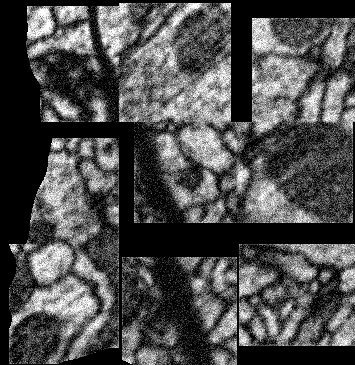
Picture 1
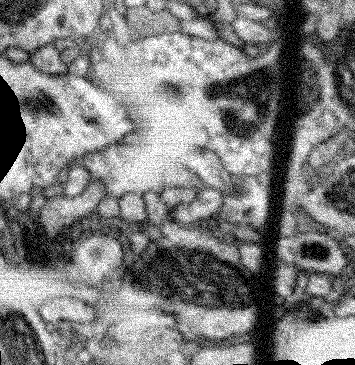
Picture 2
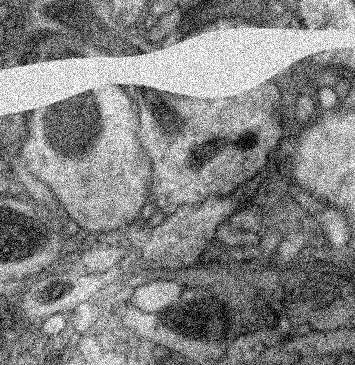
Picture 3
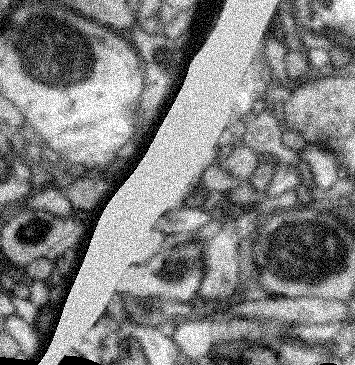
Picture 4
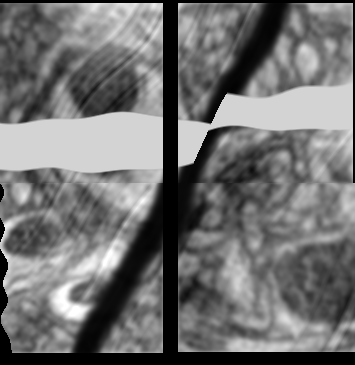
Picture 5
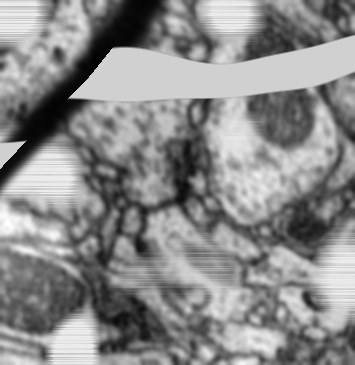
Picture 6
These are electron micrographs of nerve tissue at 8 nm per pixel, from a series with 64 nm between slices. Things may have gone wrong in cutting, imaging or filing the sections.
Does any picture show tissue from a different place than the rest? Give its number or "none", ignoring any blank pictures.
1

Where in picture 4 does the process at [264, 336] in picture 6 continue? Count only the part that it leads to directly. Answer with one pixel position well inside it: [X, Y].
[176, 273]

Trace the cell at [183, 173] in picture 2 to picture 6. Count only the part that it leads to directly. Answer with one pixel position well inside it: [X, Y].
[88, 203]

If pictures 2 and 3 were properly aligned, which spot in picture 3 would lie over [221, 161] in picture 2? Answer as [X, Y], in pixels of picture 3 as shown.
[201, 203]

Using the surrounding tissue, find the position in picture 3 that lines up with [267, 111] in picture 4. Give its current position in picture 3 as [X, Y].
[279, 167]

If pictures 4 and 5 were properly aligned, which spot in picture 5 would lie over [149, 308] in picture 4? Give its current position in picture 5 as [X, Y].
[147, 325]

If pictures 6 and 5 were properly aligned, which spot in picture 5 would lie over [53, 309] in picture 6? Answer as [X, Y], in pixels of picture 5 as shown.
[307, 298]

